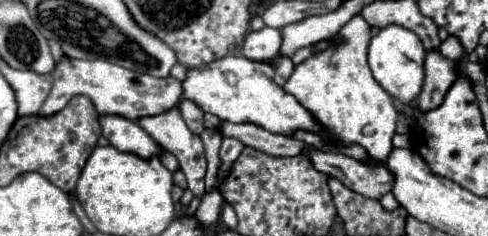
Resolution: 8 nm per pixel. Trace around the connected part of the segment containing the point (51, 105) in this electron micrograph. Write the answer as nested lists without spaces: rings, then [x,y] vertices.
[[[62,57],[62,61],[52,71],[52,83],[54,83],[52,91],[38,113],[42,117],[58,113],[60,109],[64,109],[64,105],[68,105],[72,97],[86,95],[92,99],[100,115],[120,115],[136,121],[140,117],[162,115],[178,107],[184,93],[182,83],[174,77],[156,79],[156,77],[132,73],[130,69],[112,65],[108,61],[84,61],[84,59],[72,59],[72,57]]]

